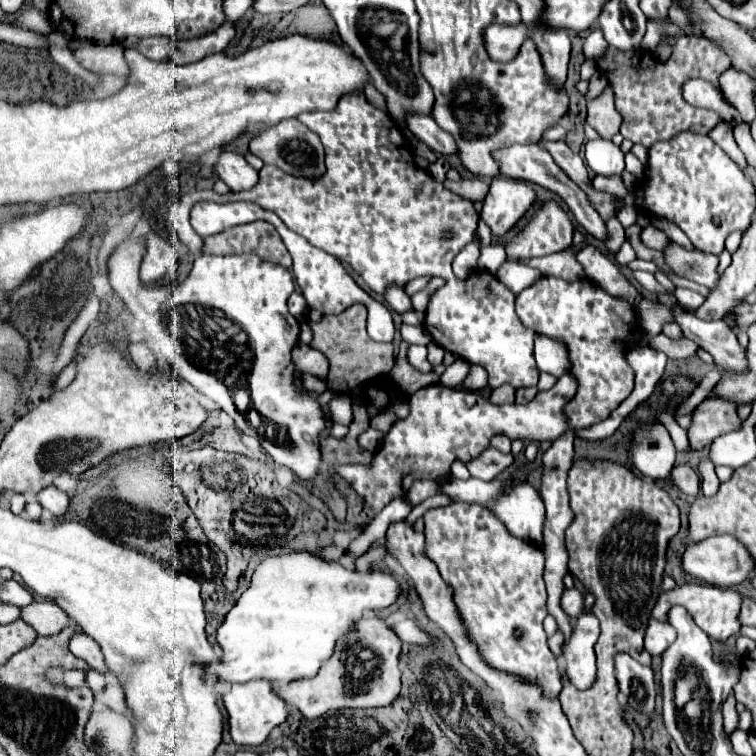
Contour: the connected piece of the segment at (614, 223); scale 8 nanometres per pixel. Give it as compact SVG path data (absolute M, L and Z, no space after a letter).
M610 218L606 224L608 224L608 238L604 240L604 244L606 244L606 248L610 252L618 252L620 246L622 246L622 242L626 240L624 228L622 228L622 224L620 224L618 218Z

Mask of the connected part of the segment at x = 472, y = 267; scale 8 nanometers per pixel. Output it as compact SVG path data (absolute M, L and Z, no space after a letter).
M476 232L474 240L468 246L464 246L464 250L460 250L460 254L454 258L452 262L454 274L458 278L468 278L470 274L474 274L478 270L478 256L480 256L480 236Z

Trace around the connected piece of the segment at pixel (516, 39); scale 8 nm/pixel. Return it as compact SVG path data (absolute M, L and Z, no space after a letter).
M524 24L520 26L490 26L486 30L486 46L488 54L492 54L492 60L512 60L516 56L516 50L520 48L520 42L528 38L528 30Z

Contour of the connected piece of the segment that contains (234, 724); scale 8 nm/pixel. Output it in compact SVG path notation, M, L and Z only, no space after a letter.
M252 680L246 684L232 684L230 692L224 694L224 706L230 716L230 734L236 744L262 744L274 726L282 724L288 716L286 702L274 694L272 682Z

